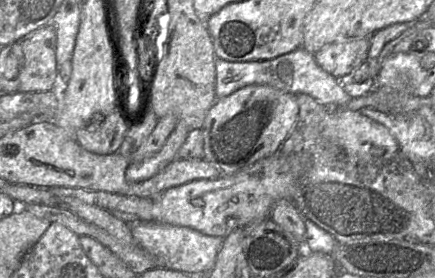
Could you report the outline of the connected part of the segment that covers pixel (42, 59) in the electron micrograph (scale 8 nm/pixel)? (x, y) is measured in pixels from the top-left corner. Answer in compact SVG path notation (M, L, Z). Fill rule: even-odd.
M44 25L18 42L21 42L23 51L18 91L43 92L56 88L58 65L57 35L54 26Z

